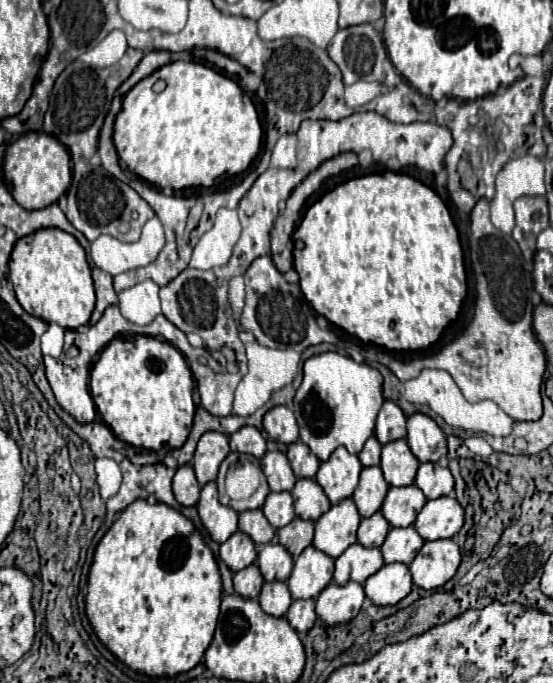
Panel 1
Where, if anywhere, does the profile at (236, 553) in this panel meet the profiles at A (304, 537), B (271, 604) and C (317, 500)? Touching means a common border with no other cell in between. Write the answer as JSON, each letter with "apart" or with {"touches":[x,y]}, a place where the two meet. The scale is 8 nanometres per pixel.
{"A":"apart","B":"apart","C":"apart"}

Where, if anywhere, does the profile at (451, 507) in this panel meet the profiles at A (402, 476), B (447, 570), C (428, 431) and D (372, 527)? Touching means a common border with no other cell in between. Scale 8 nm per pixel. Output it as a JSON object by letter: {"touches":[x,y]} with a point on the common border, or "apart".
{"A":"apart","B":{"touches":[440,539]},"C":"apart","D":"apart"}

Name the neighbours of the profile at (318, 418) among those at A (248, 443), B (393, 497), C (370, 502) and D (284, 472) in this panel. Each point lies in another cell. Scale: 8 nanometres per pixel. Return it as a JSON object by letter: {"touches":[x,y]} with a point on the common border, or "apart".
{"A":"apart","B":"apart","C":"apart","D":"apart"}

